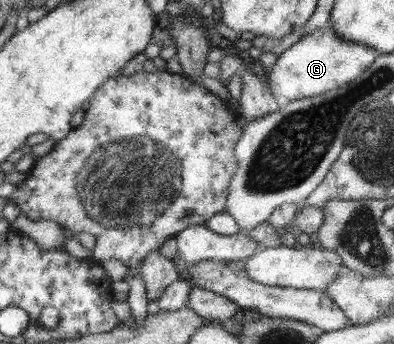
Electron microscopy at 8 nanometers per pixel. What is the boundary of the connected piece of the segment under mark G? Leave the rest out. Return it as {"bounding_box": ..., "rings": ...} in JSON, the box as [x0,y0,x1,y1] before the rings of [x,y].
{"bounding_box":[268,23,376,102],"rings":[[[326,23],[277,55],[275,64],[268,69],[269,90],[283,102],[324,94],[353,81],[353,78],[369,69],[376,56],[369,46],[337,38]]]}

